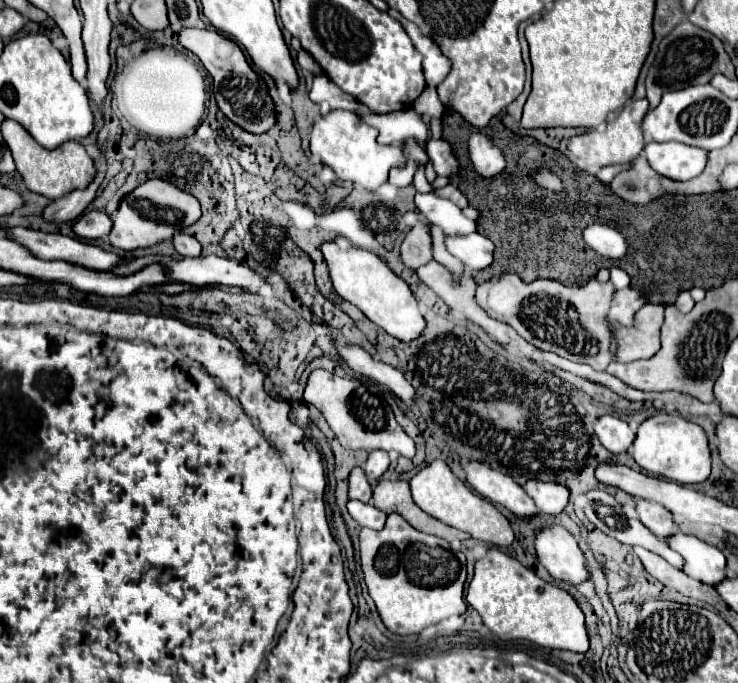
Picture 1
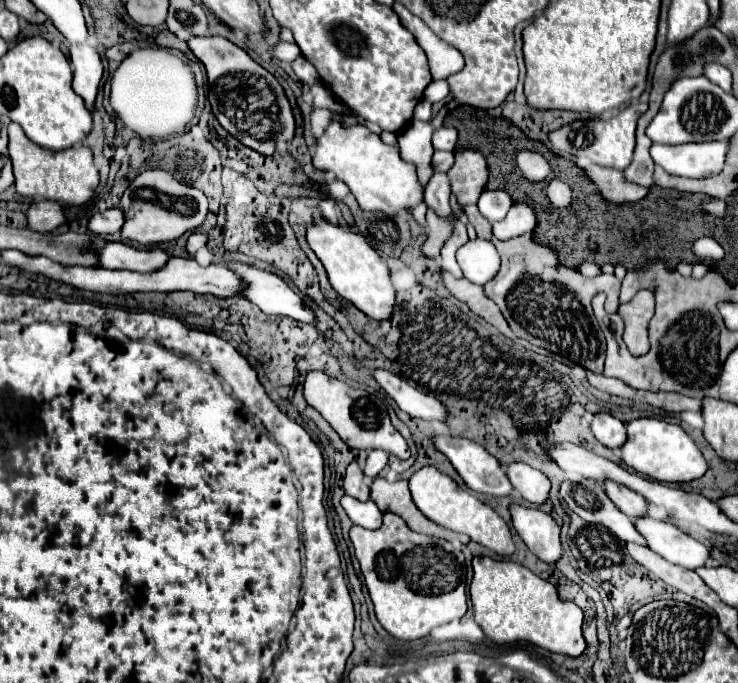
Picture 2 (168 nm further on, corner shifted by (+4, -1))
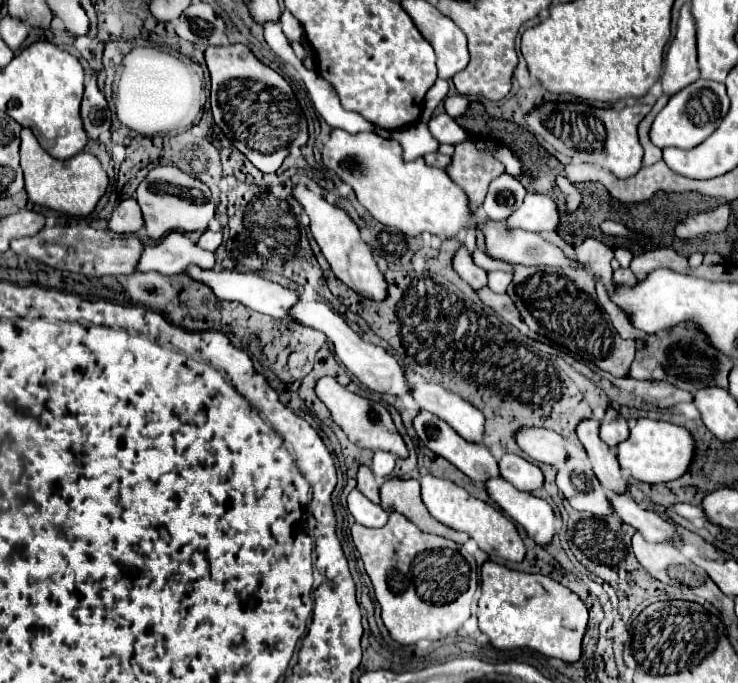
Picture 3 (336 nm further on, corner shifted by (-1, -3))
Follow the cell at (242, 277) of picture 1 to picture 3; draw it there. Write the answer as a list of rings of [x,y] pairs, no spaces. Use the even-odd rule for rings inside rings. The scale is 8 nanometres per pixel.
[[[300,298],[300,302],[292,308],[292,316],[300,322],[306,324],[310,328],[316,328],[320,332],[324,332],[328,336],[328,340],[334,344],[336,348],[336,356],[344,362],[344,366],[364,384],[368,386],[372,392],[378,394],[392,394],[392,396],[402,396],[402,394],[410,394],[410,384],[406,380],[406,372],[404,368],[398,364],[398,360],[388,354],[382,346],[364,342],[326,302],[318,302],[318,300],[306,300]]]

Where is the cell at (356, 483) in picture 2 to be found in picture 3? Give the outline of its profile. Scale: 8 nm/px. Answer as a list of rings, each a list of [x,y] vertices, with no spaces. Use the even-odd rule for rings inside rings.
[[[360,466],[358,470],[358,486],[356,486],[368,500],[372,500],[374,504],[380,504],[380,496],[378,496],[378,482],[372,474],[372,470],[368,466]]]

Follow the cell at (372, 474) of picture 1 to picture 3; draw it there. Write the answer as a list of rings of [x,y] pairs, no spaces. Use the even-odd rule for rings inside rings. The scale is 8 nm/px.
[[[376,450],[374,452],[374,462],[372,462],[372,472],[376,478],[388,478],[396,466],[394,462],[394,454],[390,452],[382,452],[382,450]]]

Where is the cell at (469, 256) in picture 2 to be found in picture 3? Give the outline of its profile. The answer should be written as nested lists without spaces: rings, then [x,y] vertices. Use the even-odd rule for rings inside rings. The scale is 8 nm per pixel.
[[[488,272],[488,288],[498,292],[498,294],[504,294],[508,290],[512,282],[512,274],[506,274],[506,272]]]

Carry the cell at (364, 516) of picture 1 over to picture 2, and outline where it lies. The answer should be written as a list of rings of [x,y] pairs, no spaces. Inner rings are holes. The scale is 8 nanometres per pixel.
[[[343,496],[341,506],[343,506],[343,510],[347,512],[347,516],[351,518],[353,524],[363,526],[367,530],[377,530],[381,526],[383,514],[371,500],[359,502],[359,500],[351,498],[351,496]]]

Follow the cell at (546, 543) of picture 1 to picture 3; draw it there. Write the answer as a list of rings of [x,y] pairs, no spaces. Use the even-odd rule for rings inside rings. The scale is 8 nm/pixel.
[[[488,478],[484,482],[488,496],[514,520],[518,522],[528,536],[546,546],[556,532],[556,516],[550,504],[530,492],[516,490],[504,478]]]

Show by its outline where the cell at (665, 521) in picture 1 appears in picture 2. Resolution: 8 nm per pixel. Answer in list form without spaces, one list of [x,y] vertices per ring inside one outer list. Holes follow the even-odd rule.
[[[605,482],[605,488],[607,488],[607,496],[613,500],[613,504],[619,506],[619,510],[623,514],[627,514],[631,520],[637,520],[647,514],[647,500],[643,496],[639,496],[633,490],[619,486],[615,482]]]

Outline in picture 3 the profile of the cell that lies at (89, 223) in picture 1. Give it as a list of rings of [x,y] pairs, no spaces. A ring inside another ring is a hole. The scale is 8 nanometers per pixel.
[[[134,198],[122,200],[116,206],[108,226],[110,226],[112,232],[118,232],[118,234],[134,234],[134,232],[138,232],[144,226],[144,218],[142,218],[142,210],[140,210],[138,202]]]

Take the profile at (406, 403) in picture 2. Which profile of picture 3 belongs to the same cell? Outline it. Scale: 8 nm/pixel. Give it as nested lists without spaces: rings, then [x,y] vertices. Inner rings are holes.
[[[416,384],[412,396],[422,408],[444,418],[464,440],[482,444],[484,438],[484,414],[458,394],[442,388],[440,384]]]

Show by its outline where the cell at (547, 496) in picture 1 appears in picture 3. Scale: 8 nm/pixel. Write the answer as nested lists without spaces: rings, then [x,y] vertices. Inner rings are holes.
[[[504,454],[498,466],[500,466],[500,476],[510,484],[514,484],[518,490],[534,492],[544,484],[542,470],[518,454]]]

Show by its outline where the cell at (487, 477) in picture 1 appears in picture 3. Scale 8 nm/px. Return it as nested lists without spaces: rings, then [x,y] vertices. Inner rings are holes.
[[[420,410],[418,416],[412,420],[412,424],[414,424],[414,430],[416,430],[418,438],[424,442],[426,448],[430,448],[434,454],[446,458],[448,462],[452,462],[452,464],[454,464],[458,470],[462,470],[470,480],[484,482],[484,480],[488,480],[490,476],[500,476],[500,472],[498,472],[498,462],[496,462],[496,458],[490,454],[490,450],[488,450],[484,444],[476,446],[476,444],[472,444],[472,442],[466,442],[450,424],[446,424],[444,420],[440,420],[440,418],[434,416],[432,412]]]

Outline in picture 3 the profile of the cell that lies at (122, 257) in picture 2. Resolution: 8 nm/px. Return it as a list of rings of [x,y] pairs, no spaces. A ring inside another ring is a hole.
[[[182,232],[168,234],[162,242],[154,246],[146,246],[144,254],[138,262],[140,272],[160,272],[166,276],[176,276],[186,272],[188,266],[198,266],[202,270],[214,268],[214,254],[202,250],[196,242],[192,242]]]

